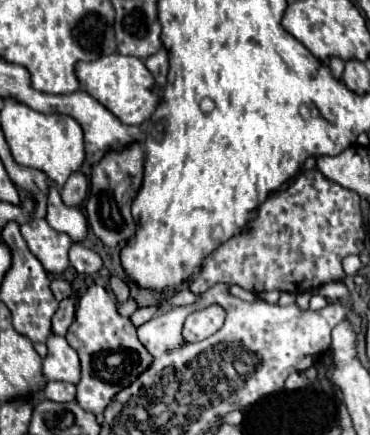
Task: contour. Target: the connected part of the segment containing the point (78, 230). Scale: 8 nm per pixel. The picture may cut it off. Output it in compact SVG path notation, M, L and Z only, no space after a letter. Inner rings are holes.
M53 185L49 191L49 203L47 203L47 223L59 231L67 233L73 243L81 243L87 237L87 217L83 215L81 207L69 207L61 201L59 189Z

